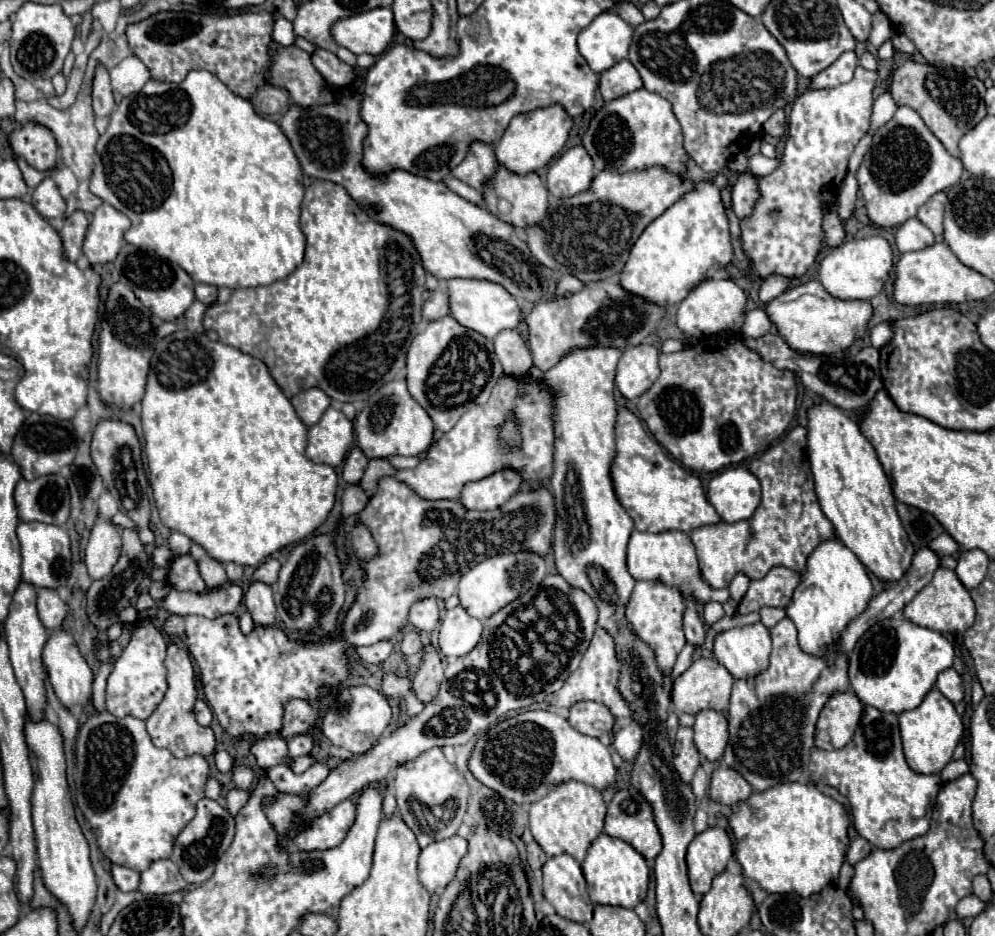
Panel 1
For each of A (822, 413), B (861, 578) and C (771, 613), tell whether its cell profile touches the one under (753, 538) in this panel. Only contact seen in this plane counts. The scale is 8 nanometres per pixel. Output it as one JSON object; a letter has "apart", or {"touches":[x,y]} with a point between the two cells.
{"A":{"touches":[814,485]},"B":{"touches":[813,551]},"C":"apart"}

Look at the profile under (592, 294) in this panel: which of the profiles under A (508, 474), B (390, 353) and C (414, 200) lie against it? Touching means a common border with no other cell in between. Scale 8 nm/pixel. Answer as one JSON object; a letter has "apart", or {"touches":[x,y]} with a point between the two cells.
{"A":"apart","B":"apart","C":{"touches":[546,300]}}

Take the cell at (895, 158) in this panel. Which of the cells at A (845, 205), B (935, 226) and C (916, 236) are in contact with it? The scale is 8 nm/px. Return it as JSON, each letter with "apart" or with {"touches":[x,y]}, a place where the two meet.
{"A":{"touches":[859,184]},"B":{"touches":[928,199]},"C":{"touches":[905,221]}}

